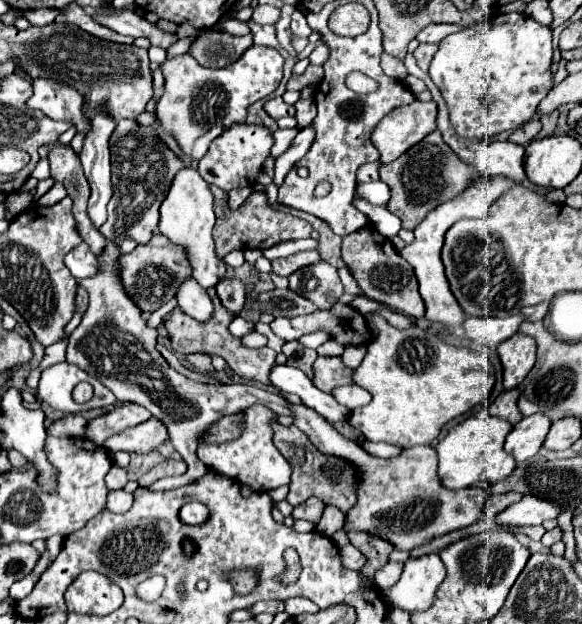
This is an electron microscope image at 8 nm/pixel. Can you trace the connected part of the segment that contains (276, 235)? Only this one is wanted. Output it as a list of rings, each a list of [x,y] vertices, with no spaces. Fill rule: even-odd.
[[[211,185],[211,191],[213,191],[213,197],[215,197],[215,217],[217,217],[215,227],[213,227],[213,241],[215,241],[215,251],[217,251],[219,257],[225,257],[227,253],[231,253],[235,249],[241,249],[241,251],[261,249],[263,251],[267,247],[283,243],[283,241],[311,237],[313,229],[307,221],[267,207],[267,195],[265,193],[253,191],[243,201],[243,205],[237,211],[233,211],[233,209],[227,209],[227,193],[223,189]]]

